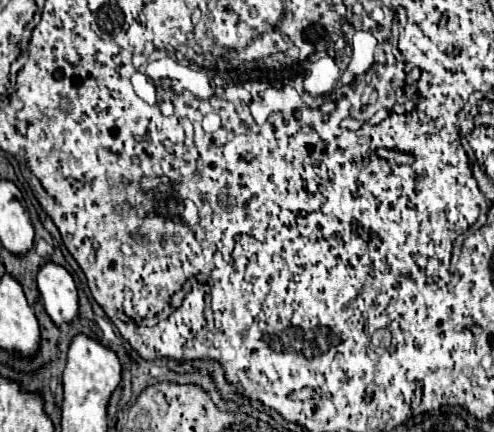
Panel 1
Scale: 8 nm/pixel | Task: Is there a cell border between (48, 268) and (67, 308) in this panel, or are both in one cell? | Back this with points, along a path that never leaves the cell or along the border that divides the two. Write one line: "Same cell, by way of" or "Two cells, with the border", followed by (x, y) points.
Same cell, by way of (59, 288)

